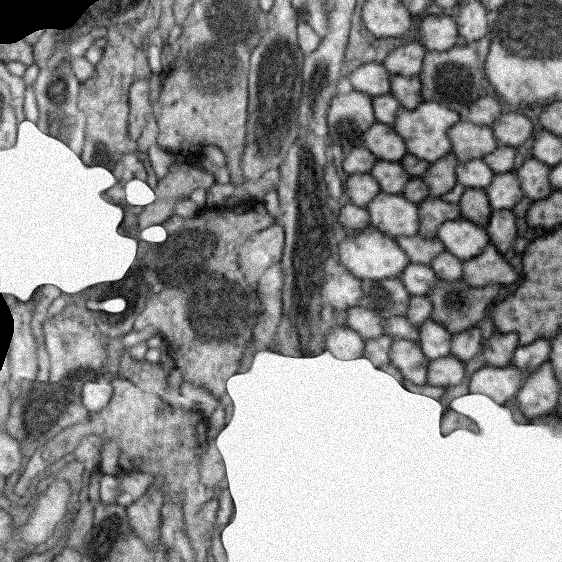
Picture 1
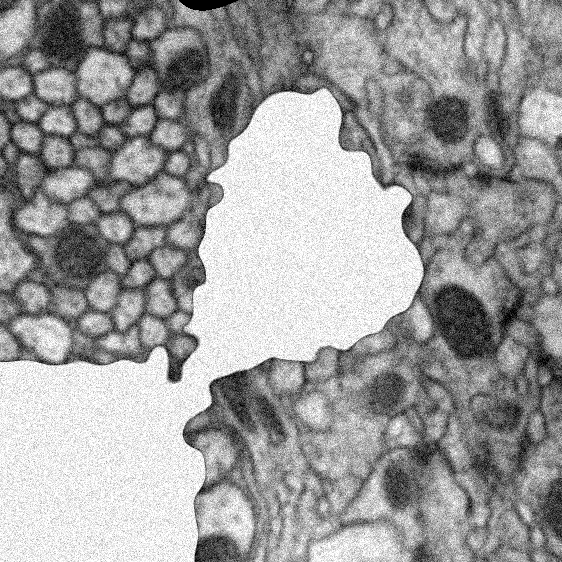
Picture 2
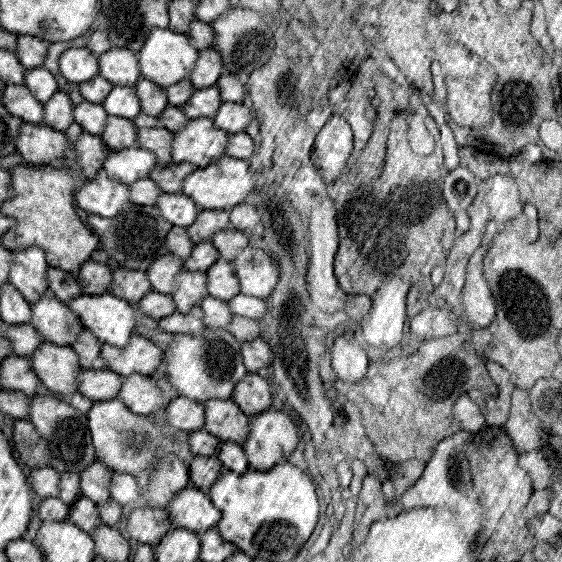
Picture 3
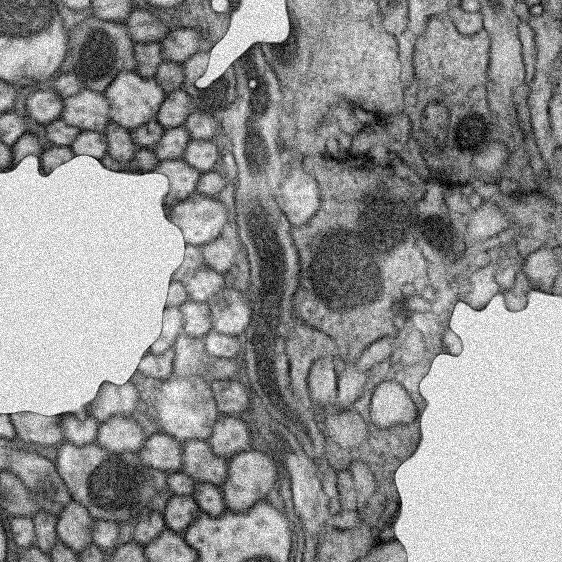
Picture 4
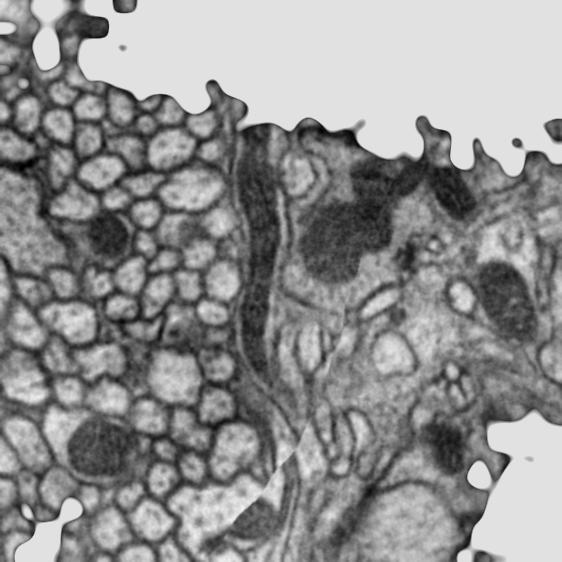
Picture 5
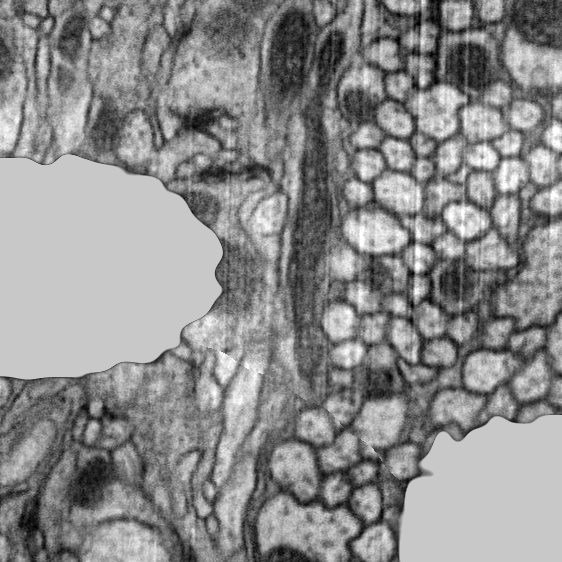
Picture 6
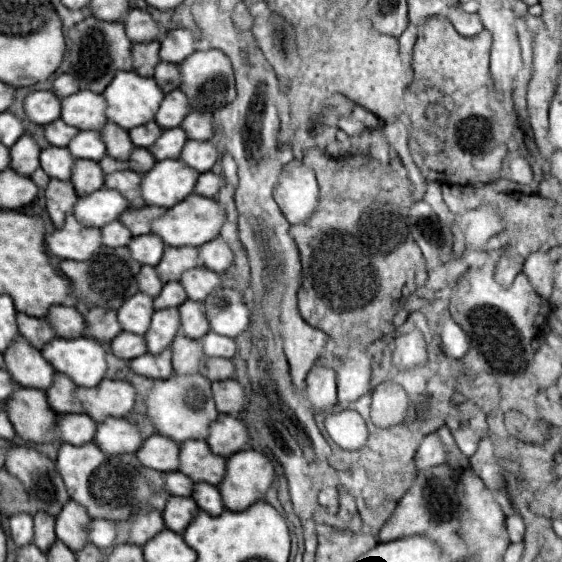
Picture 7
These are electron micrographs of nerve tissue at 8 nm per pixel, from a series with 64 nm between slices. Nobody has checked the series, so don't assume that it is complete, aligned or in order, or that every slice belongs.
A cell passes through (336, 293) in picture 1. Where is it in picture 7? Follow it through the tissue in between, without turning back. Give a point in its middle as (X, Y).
(216, 256)

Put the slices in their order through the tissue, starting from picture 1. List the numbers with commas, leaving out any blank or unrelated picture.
1, 6, 5, 4, 7, 2, 3

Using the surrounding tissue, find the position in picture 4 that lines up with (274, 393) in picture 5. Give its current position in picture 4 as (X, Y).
(289, 422)

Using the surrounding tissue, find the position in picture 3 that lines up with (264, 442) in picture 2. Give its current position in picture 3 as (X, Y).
(327, 424)

